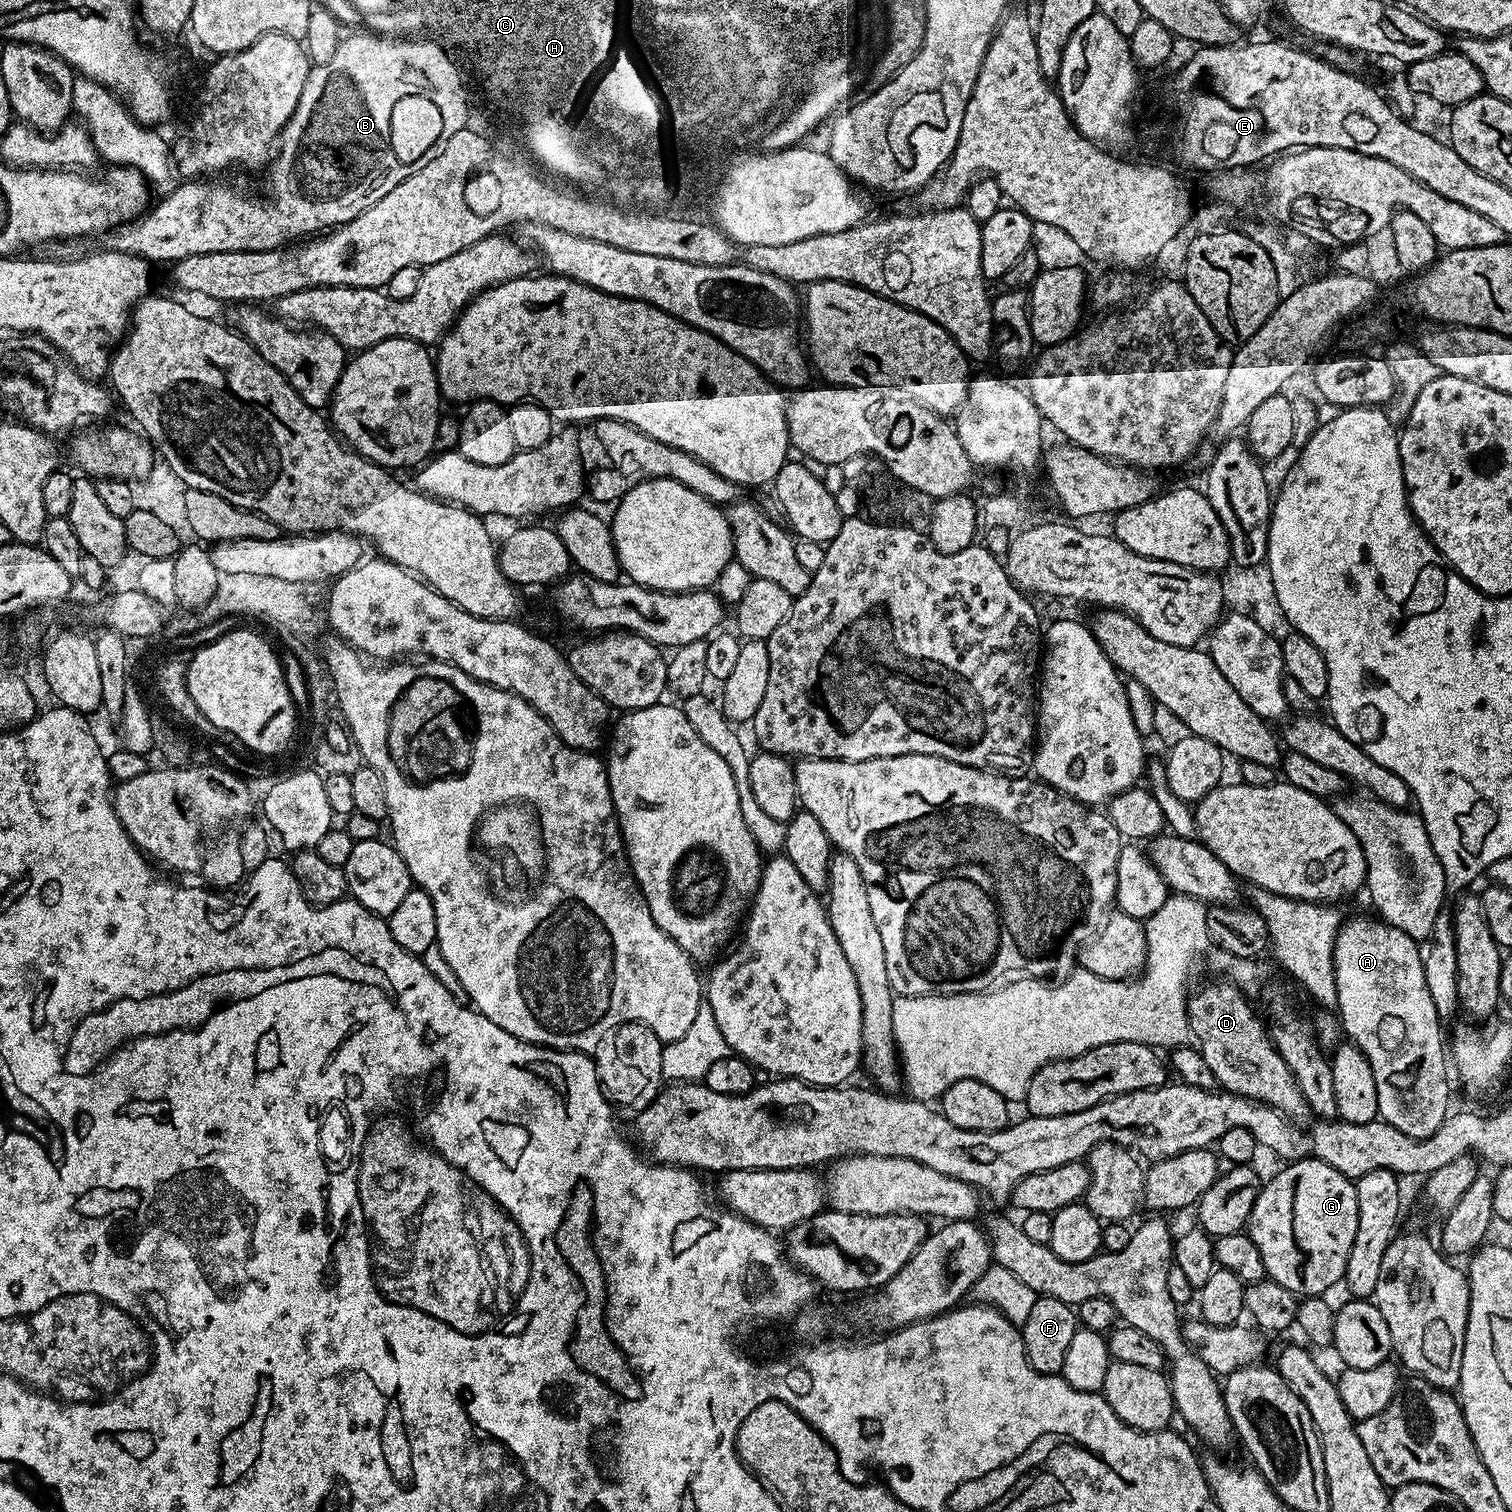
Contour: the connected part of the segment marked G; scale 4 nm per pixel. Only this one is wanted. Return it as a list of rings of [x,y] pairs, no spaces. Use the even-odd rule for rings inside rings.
[[[1305,1158],[1283,1165],[1277,1176],[1263,1181],[1246,1234],[1258,1246],[1264,1259],[1267,1279],[1296,1293],[1297,1297],[1322,1296],[1334,1282],[1344,1279],[1350,1250],[1358,1234],[1358,1194],[1355,1183],[1324,1160]]]

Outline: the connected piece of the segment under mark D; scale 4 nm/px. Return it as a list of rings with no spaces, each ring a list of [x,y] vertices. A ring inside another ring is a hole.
[[[1220,982],[1224,984],[1204,984],[1200,989],[1193,991],[1188,998],[1188,1030],[1189,1033],[1194,1037],[1196,1036],[1195,1043],[1198,1045],[1202,1058],[1206,1058],[1207,1064],[1210,1066],[1210,1070],[1214,1070],[1214,1078],[1216,1079],[1217,1085],[1225,1092],[1232,1092],[1235,1096],[1245,1096],[1251,1100],[1257,1100],[1260,1104],[1268,1104],[1272,1108],[1277,1108],[1279,1112],[1282,1113],[1288,1120],[1291,1120],[1293,1124],[1297,1126],[1304,1126],[1313,1119],[1313,1112],[1310,1105],[1307,1104],[1306,1098],[1303,1096],[1302,1090],[1299,1088],[1298,1082],[1295,1080],[1294,1074],[1291,1070],[1287,1068],[1286,1062],[1283,1061],[1282,1056],[1275,1048],[1272,1038],[1269,1036],[1269,1029],[1266,1027],[1265,1021],[1260,1020],[1256,1017],[1256,1012],[1254,1009],[1248,1005],[1249,997],[1245,993],[1241,992],[1235,984],[1231,982]]]

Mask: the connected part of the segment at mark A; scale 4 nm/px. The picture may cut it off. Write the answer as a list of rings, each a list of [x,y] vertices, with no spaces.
[[[1349,919],[1341,925],[1340,932],[1334,942],[1333,966],[1337,978],[1335,1011],[1338,1013],[1338,1023],[1343,1035],[1351,1043],[1357,1044],[1362,1050],[1362,1054],[1366,1054],[1366,1058],[1370,1062],[1370,1070],[1374,1070],[1374,1082],[1378,1086],[1379,1119],[1384,1120],[1390,1126],[1398,1126],[1398,1130],[1402,1130],[1404,1134],[1408,1134],[1414,1139],[1430,1138],[1442,1126],[1450,1113],[1450,1107],[1448,1107],[1448,1072],[1450,1076],[1450,1064],[1446,1059],[1446,1036],[1440,1033],[1442,1021],[1436,1009],[1434,998],[1430,998],[1430,990],[1426,990],[1426,974],[1424,973],[1424,957],[1421,945],[1412,940],[1410,935],[1388,923],[1376,922],[1376,924],[1371,924],[1368,920],[1350,921]]]

